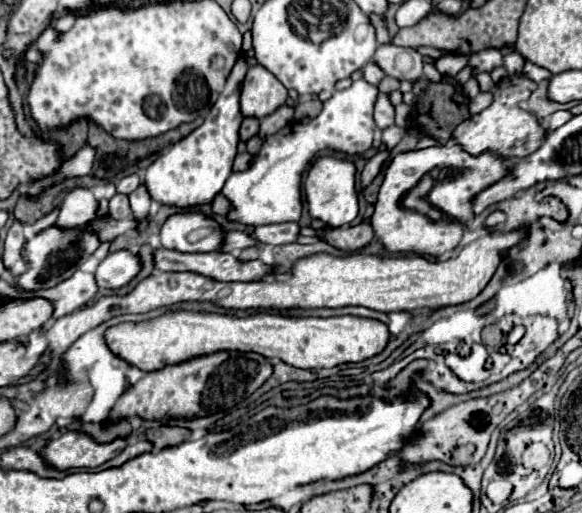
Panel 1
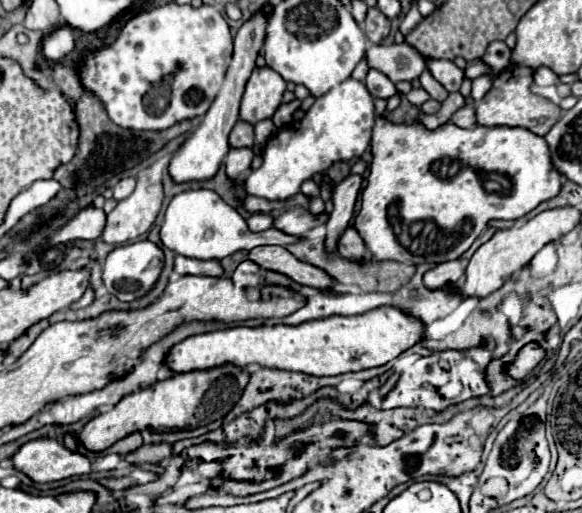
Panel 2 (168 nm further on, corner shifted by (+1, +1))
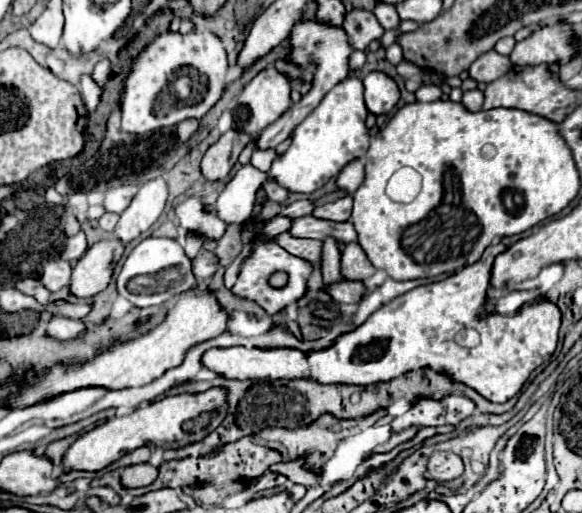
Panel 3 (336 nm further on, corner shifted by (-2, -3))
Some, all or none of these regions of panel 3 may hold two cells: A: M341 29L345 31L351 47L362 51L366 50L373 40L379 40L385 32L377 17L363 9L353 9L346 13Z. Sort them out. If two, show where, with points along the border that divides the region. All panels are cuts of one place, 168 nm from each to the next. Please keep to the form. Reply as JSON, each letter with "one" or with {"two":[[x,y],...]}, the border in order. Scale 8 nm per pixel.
{"A":"one"}

